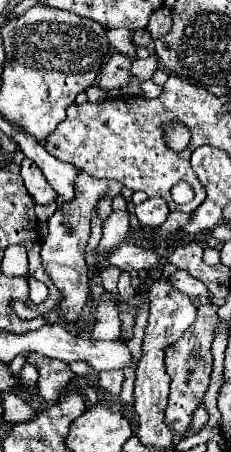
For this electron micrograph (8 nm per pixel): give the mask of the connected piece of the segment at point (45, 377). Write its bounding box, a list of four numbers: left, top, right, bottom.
[28,355,72,401]

